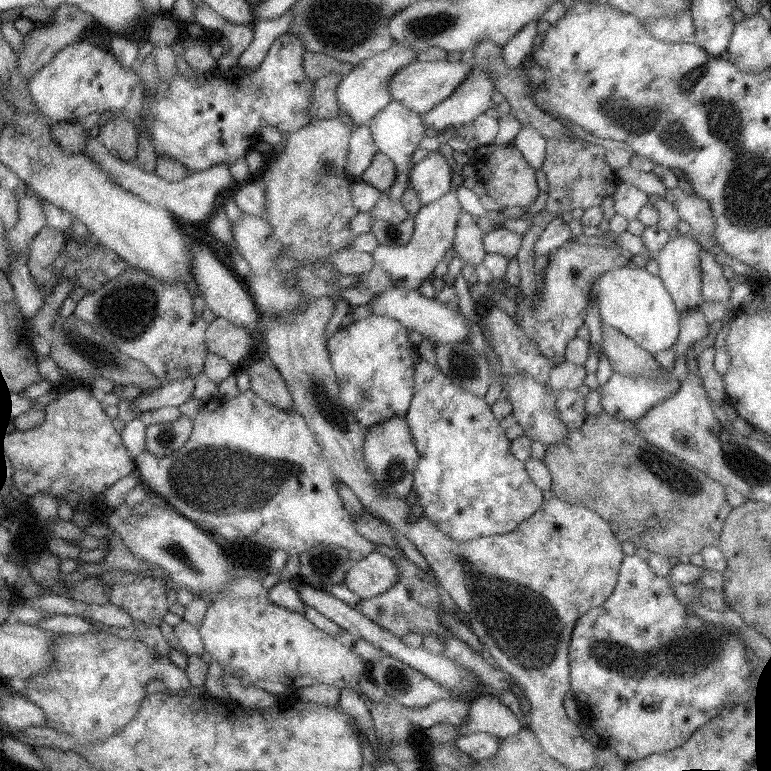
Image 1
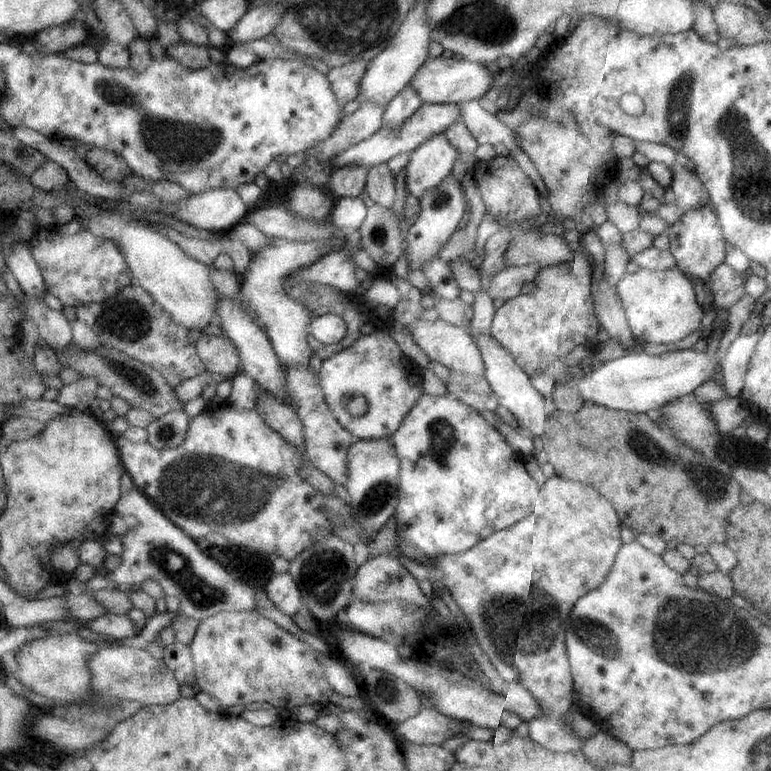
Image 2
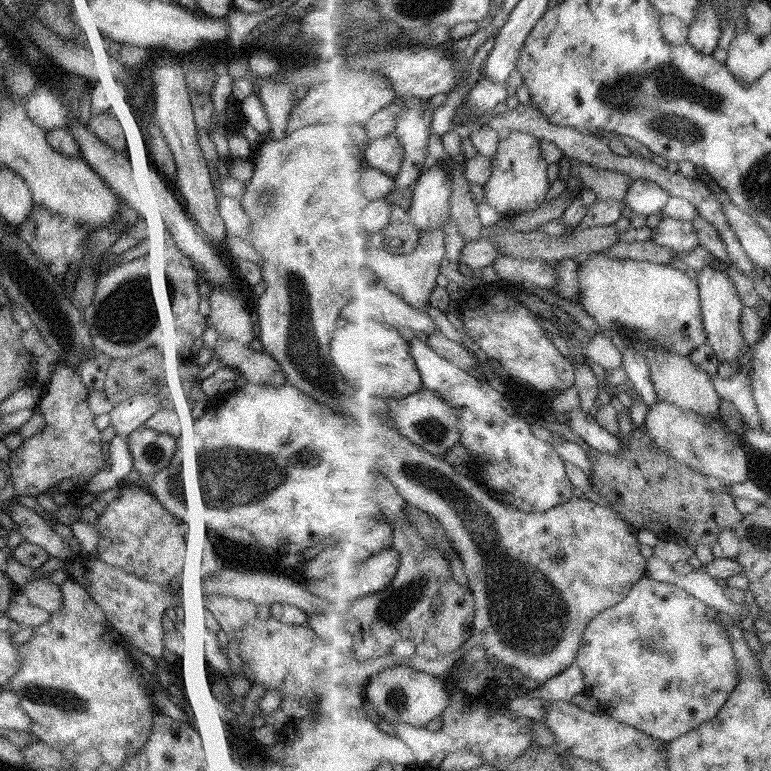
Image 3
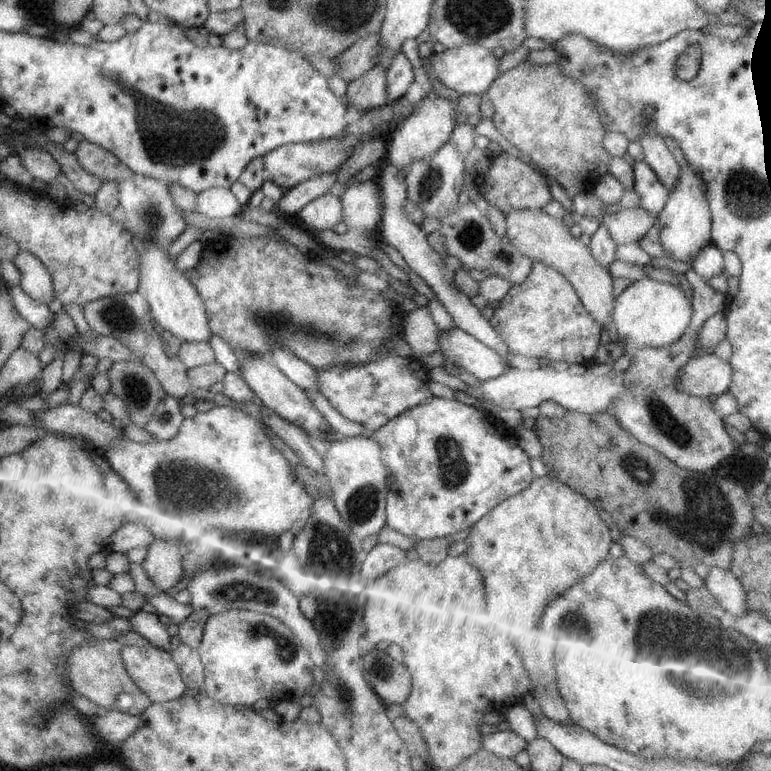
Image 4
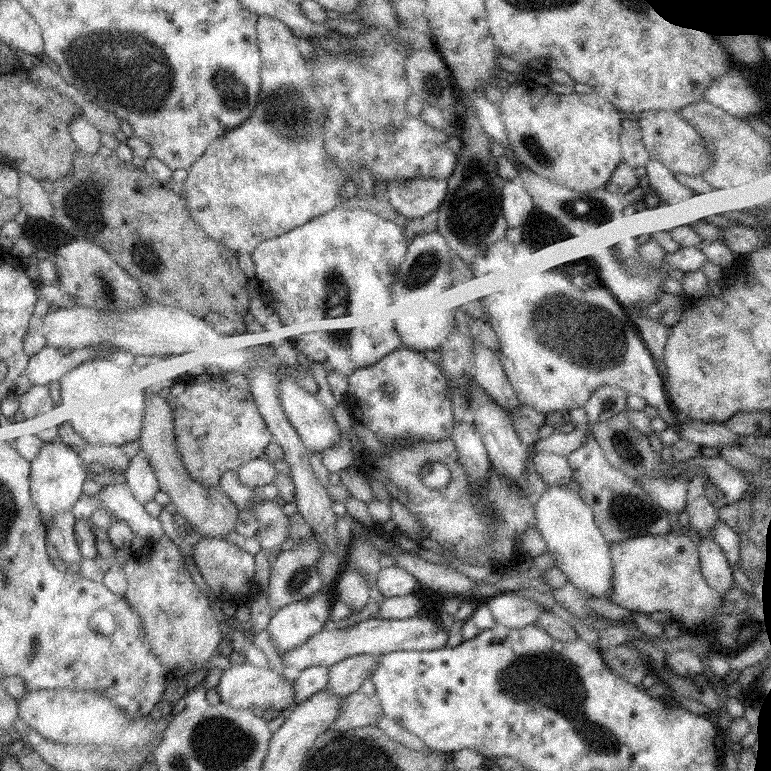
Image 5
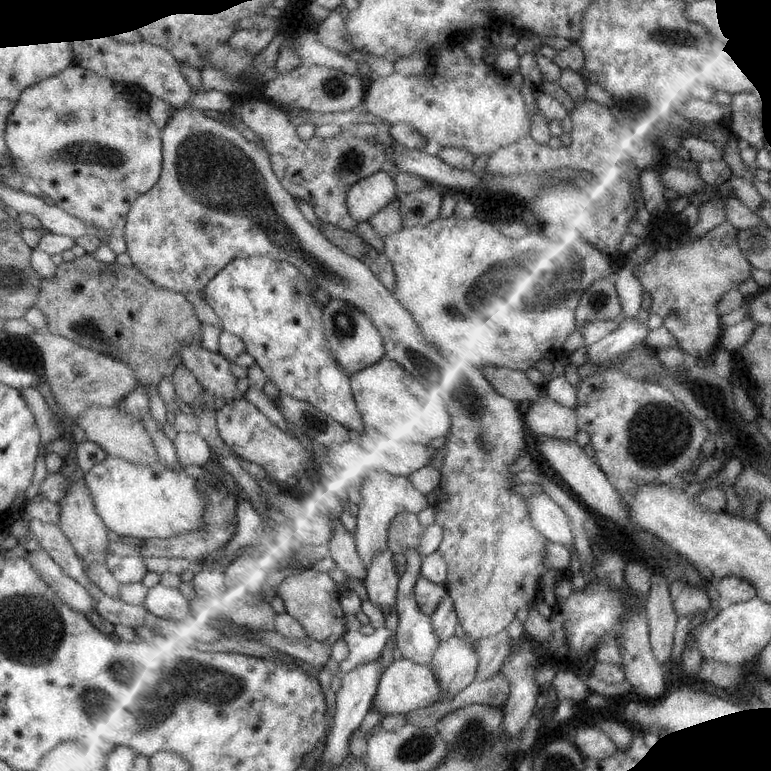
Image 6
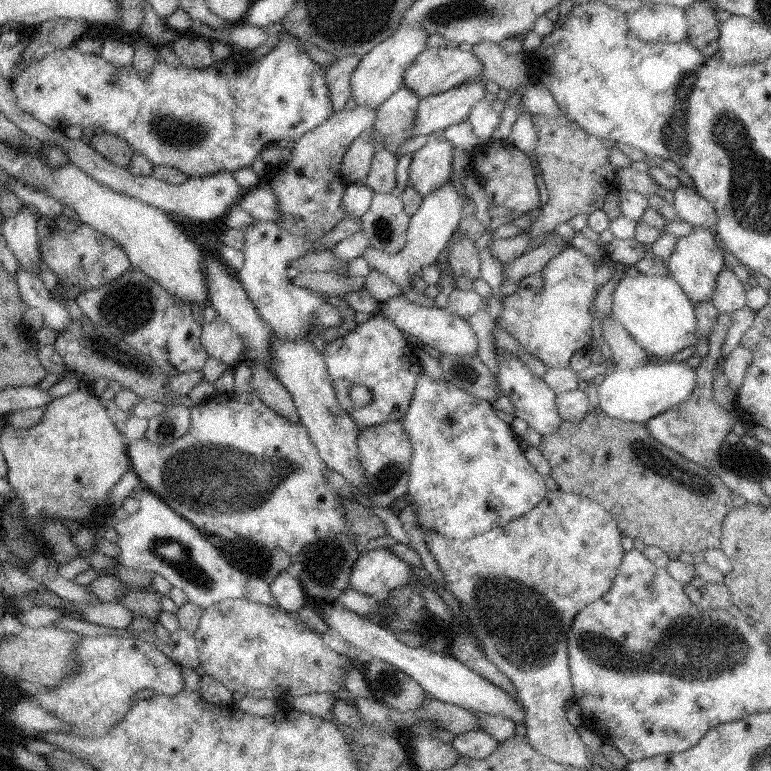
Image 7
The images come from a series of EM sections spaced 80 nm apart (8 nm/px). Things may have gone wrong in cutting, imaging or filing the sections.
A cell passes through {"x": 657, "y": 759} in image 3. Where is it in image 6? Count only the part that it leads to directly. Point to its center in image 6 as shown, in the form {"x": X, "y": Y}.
{"x": 215, "y": 201}

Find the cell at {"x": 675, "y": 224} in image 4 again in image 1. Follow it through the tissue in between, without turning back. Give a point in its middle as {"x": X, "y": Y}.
{"x": 680, "y": 261}

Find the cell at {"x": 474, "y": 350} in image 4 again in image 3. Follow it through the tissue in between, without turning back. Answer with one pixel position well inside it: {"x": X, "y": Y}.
{"x": 373, "y": 302}

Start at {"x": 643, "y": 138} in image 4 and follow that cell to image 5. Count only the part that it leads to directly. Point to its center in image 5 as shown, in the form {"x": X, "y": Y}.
{"x": 59, "y": 531}

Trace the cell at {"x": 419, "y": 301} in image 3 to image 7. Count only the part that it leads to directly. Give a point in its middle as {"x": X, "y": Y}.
{"x": 430, "y": 230}

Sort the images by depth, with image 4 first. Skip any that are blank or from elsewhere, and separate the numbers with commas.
4, 5, 2, 7, 1, 6, 3

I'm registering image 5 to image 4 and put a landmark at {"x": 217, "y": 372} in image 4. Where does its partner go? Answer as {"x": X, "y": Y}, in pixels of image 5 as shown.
{"x": 542, "y": 445}

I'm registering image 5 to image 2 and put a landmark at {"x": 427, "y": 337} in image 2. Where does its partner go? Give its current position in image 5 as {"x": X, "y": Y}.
{"x": 335, "y": 443}

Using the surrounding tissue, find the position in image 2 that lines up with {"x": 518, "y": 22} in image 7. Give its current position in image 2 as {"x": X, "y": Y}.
{"x": 516, "y": 32}

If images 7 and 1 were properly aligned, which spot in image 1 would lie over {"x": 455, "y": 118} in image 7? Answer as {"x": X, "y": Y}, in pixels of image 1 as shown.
{"x": 456, "y": 125}

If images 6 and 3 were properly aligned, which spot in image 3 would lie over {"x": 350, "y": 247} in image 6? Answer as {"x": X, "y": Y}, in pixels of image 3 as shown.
{"x": 407, "y": 510}

